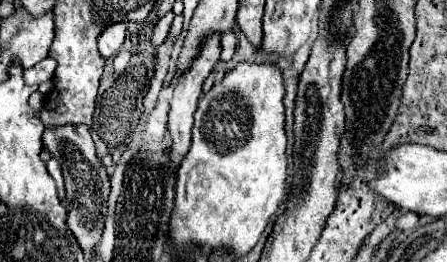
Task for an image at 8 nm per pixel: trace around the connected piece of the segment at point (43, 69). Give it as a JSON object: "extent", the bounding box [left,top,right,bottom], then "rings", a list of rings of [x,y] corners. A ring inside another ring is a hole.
{"extent":[24,57,56,85],"rings":[[[46,57],[40,63],[36,63],[34,67],[24,69],[24,81],[26,81],[26,85],[40,85],[40,83],[52,79],[54,69],[56,69],[56,61],[52,57]]]}

